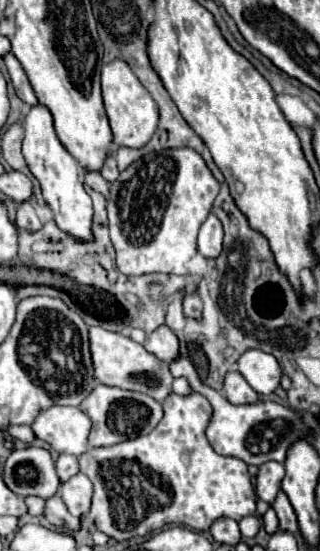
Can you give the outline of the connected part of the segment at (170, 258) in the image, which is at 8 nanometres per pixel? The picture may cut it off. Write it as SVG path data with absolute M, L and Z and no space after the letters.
M165 149L131 163L119 173L117 181L109 185L107 197L117 269L125 275L187 275L189 261L197 253L199 227L207 219L217 195L219 181L195 149Z

